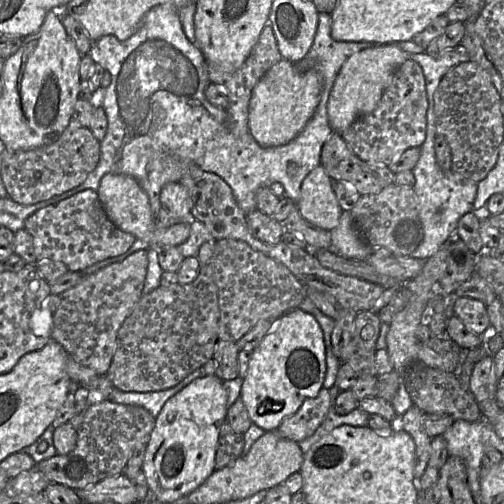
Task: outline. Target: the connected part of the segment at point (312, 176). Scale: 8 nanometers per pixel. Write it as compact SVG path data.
M321 165L304 178L297 209L306 221L321 229L331 231L339 224L343 210L333 190L333 180Z

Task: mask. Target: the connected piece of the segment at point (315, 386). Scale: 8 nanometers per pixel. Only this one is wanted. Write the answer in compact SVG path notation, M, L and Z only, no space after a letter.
M297 308L273 321L273 326L253 350L241 387L241 398L253 423L265 431L277 430L282 421L297 412L305 399L314 398L326 376L326 352L323 331L311 313Z

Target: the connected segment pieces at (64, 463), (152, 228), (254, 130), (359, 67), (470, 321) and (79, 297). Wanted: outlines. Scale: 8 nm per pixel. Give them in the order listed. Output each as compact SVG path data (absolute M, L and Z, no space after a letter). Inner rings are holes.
M109 399L91 403L77 428L77 445L66 455L55 454L36 464L50 482L82 489L107 477L122 474L133 451L148 445L156 418L144 407L126 405Z
M107 173L97 190L99 200L108 218L121 230L133 234L136 239L147 242L150 247L178 246L185 242L190 235L190 223L174 223L166 228L158 227L156 216L152 213L149 198L136 179L131 176Z
M281 59L273 65L252 90L249 102L249 131L265 148L289 143L307 125L320 101L323 80L314 70L299 71L295 65Z
M382 44L361 50L347 59L334 82L327 103L328 121L333 132L341 134L358 118L376 108L395 71L409 59L408 54L396 44Z
M454 296L453 313L476 335L482 336L490 327L486 305L478 299Z
M137 250L119 262L114 262L95 273L84 275L75 286L60 294L60 305L53 314L51 338L60 343L69 357L79 364L105 375L117 348L118 331L124 320L143 296L143 286L148 267L147 250Z

